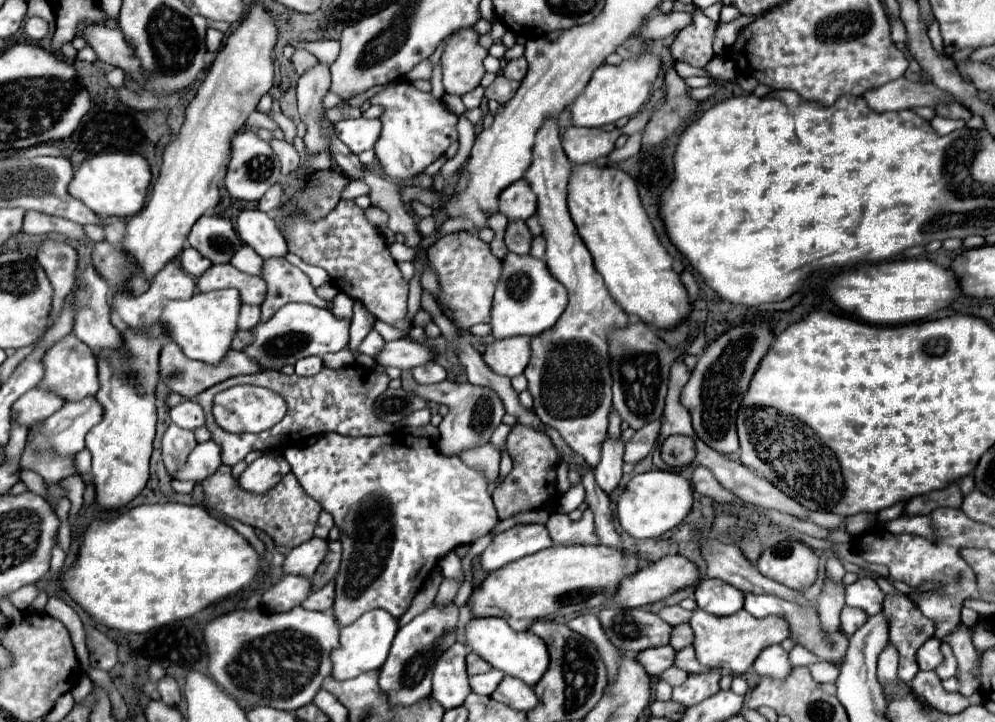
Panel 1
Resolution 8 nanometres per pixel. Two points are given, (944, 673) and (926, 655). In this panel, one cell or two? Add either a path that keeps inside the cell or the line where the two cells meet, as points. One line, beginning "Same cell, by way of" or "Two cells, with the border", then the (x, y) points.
Two cells, with the border (935, 671), (944, 662), (944, 654), (940, 649), (941, 642)

